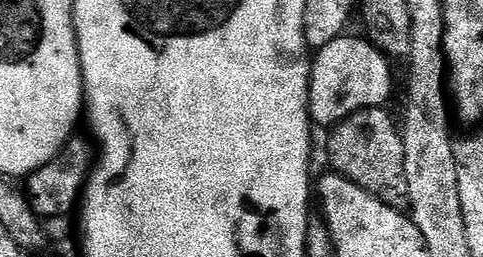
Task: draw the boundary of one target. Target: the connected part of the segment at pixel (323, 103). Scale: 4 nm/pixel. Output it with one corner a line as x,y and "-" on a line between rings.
344,34
314,53
309,102
316,125
334,126
364,108
381,108
391,96
391,64
380,48
362,35

